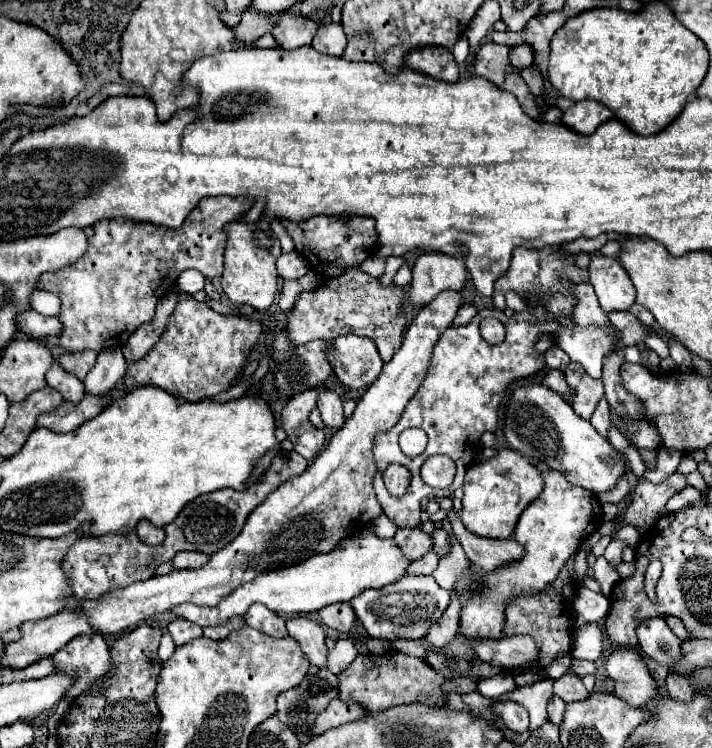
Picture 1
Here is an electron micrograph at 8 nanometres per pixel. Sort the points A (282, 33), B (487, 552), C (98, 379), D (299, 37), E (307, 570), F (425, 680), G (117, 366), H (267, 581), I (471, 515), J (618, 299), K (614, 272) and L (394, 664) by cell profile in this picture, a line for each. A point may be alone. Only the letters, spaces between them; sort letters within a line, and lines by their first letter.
A D
B
C G
E H
F L
I
J K

